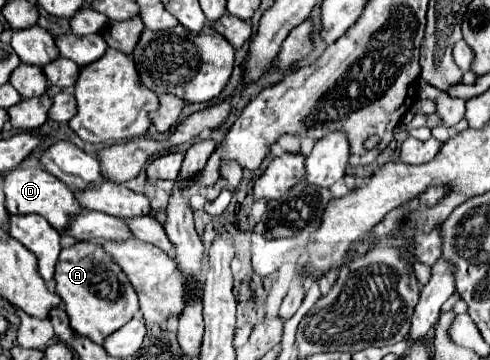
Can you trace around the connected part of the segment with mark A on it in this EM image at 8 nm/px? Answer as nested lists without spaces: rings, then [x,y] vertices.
[[[81,242],[71,248],[63,248],[55,270],[55,282],[55,292],[65,304],[71,328],[81,336],[91,338],[95,344],[103,344],[109,334],[119,330],[139,312],[139,300],[131,288],[131,282],[123,270],[101,250],[101,246]]]

